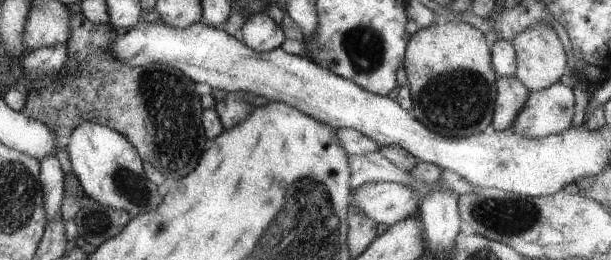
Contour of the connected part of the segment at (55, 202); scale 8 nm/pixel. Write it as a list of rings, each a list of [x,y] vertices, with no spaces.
[[[55,155],[42,158],[40,162],[44,208],[49,222],[62,216],[61,202],[63,202],[63,191],[65,190],[63,187],[65,176]]]

